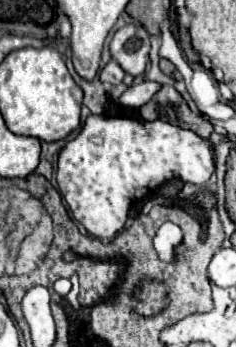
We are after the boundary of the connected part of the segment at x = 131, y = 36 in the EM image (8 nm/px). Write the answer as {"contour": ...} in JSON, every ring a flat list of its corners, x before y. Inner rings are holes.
{"contour":[[127,24,119,28,109,48,111,56,127,74,141,76,145,72,149,60,149,34,141,24]]}

